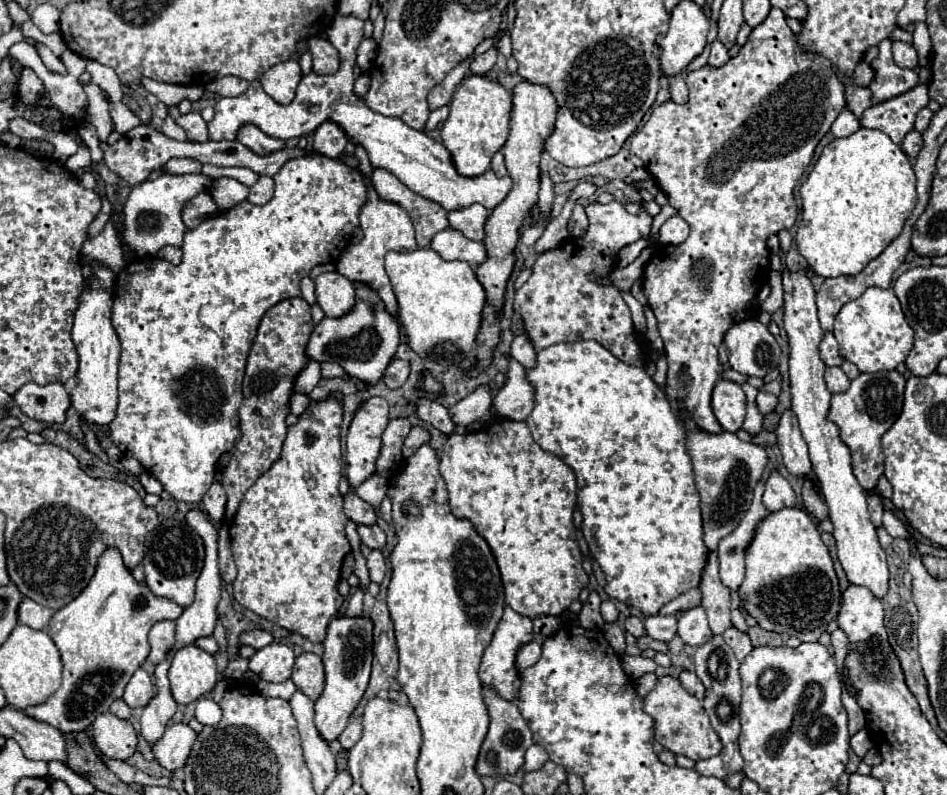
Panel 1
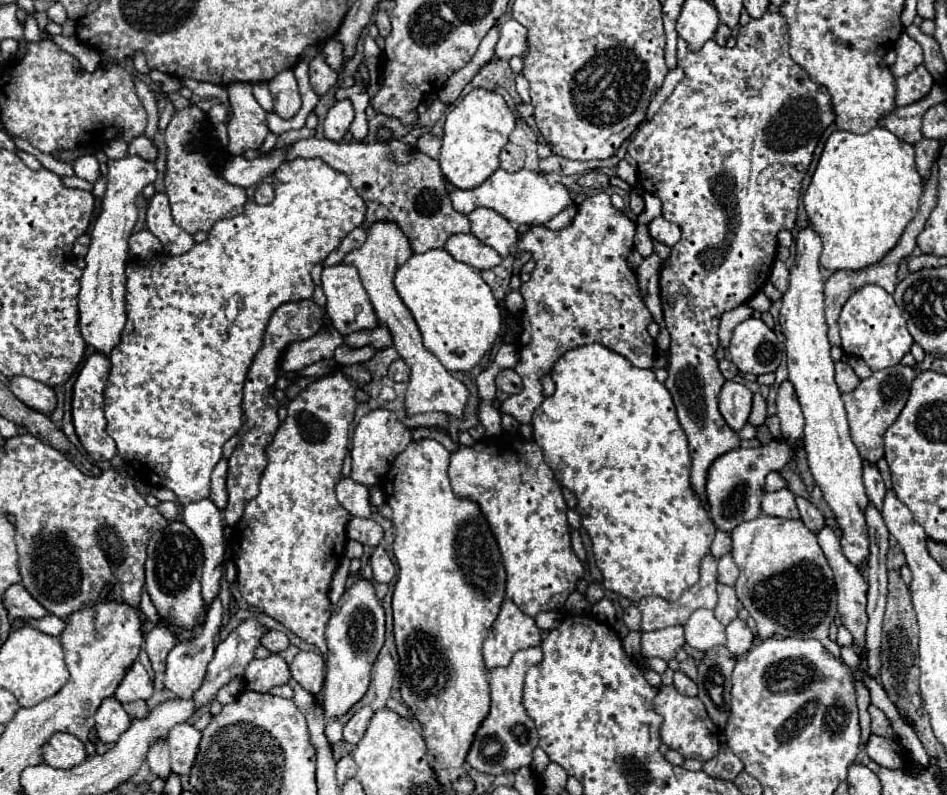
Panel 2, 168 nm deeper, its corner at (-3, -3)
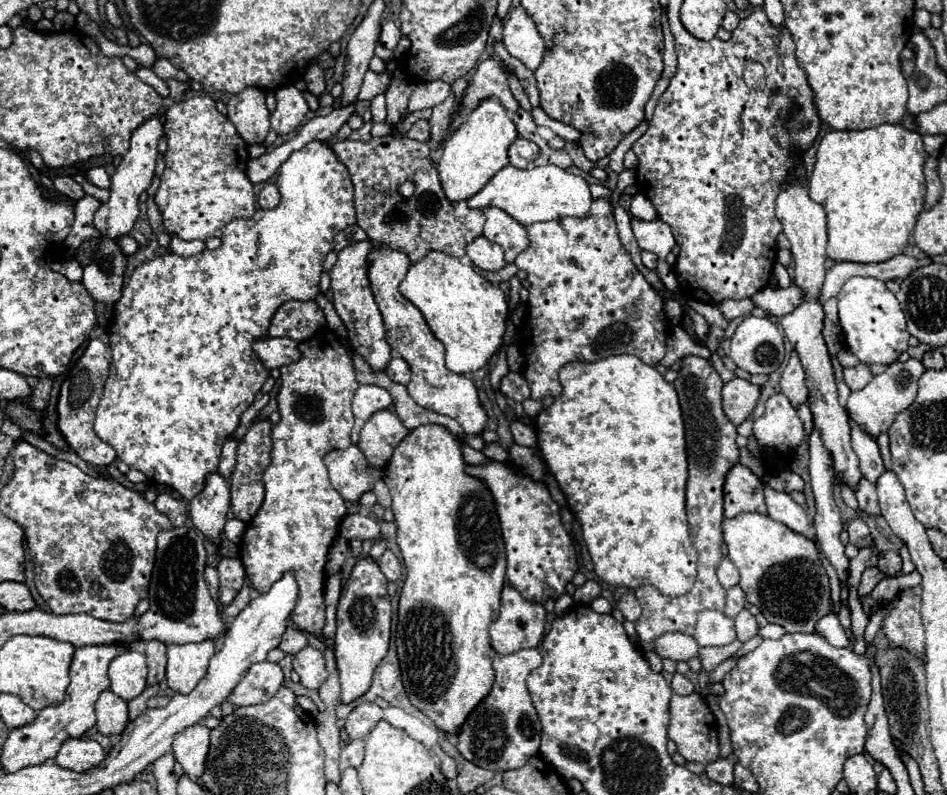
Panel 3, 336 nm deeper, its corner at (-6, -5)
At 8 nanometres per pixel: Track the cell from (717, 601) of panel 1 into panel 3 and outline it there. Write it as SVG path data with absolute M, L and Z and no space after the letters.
M740 587L728 589L728 591L726 591L726 607L724 607L724 615L728 615L730 619L734 619L744 607L746 607L744 591L742 591Z

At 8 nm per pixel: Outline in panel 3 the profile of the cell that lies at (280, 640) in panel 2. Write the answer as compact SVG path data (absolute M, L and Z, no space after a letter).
M288 627L286 633L284 633L284 639L280 641L280 649L284 653L290 653L290 655L296 655L300 649L304 649L308 643L306 643L306 635L294 627Z

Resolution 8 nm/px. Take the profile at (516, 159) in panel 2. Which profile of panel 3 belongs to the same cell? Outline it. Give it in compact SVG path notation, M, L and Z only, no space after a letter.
M518 137L508 149L508 157L510 157L512 167L526 169L538 157L538 147L532 141Z

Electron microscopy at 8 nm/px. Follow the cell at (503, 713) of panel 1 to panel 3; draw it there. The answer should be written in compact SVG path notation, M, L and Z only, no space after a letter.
M520 649L510 655L494 655L494 687L490 695L468 715L460 735L454 737L456 749L466 761L488 771L508 771L524 767L524 763L538 753L542 729L526 689L526 677L532 669L540 667L540 663L542 655L538 649Z

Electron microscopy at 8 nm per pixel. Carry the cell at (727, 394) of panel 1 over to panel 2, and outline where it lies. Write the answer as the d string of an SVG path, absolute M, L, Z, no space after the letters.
M725 381L719 393L719 411L733 431L739 431L751 413L753 393L737 381Z

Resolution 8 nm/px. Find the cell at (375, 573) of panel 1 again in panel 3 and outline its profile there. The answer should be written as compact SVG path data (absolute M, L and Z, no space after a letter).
M386 549L386 551L384 551L384 555L380 557L378 565L380 565L380 571L386 575L386 579L388 579L388 581L398 581L398 579L402 577L400 561L396 559L396 555L394 555L390 549Z

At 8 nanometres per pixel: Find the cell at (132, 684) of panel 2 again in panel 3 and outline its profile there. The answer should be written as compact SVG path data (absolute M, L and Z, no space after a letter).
M126 651L110 663L110 691L122 697L124 701L130 701L146 689L146 675L146 655L138 651Z

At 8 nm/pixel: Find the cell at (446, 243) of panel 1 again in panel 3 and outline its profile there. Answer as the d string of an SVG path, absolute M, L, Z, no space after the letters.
M478 237L474 239L468 247L466 247L466 255L470 257L470 261L484 269L484 271L498 271L506 265L504 261L504 251L500 245L488 241L486 237Z

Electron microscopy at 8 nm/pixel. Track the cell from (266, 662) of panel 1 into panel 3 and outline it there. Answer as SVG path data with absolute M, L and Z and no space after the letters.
M262 661L248 669L246 677L234 687L228 701L236 707L266 703L284 683L284 673L278 663Z

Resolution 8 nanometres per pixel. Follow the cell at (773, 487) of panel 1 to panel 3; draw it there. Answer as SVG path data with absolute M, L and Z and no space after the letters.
M764 487L764 495L766 495L768 515L774 521L780 521L786 527L790 527L792 531L802 533L802 535L812 533L812 523L808 521L806 511L788 493L780 493L770 487Z

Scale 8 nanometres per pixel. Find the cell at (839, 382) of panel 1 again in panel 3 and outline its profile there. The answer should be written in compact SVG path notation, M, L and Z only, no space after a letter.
M860 363L860 365L852 367L852 369L844 369L844 377L842 379L850 387L850 391L858 391L858 389L862 389L862 387L866 387L870 383L872 373L870 373L868 365Z

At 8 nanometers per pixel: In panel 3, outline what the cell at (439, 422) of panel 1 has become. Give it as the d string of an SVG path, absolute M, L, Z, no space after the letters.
M486 443L486 447L482 449L482 453L484 453L488 459L494 459L494 461L502 461L502 463L508 461L508 451L502 449L500 443Z

